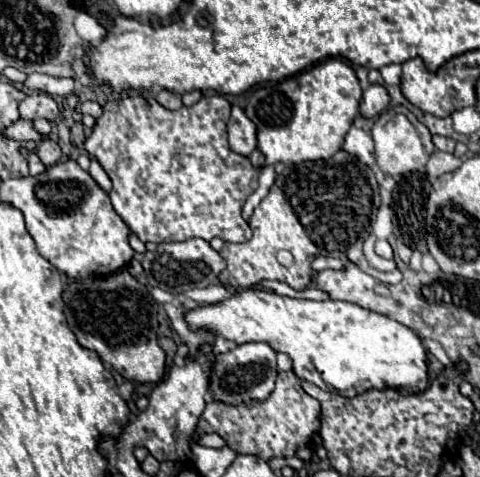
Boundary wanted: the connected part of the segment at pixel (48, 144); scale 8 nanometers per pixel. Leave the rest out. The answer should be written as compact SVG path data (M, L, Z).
M45 137L45 139L37 145L37 155L39 155L39 159L41 159L41 163L43 163L45 167L51 167L51 165L55 165L55 163L59 161L61 149L59 149L59 145L57 145L55 141L51 141L49 137Z

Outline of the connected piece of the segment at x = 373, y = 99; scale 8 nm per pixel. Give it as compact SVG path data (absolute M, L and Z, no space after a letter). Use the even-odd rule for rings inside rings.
M371 85L365 93L363 93L363 99L361 99L361 115L365 119L371 119L371 117L377 117L385 107L389 105L389 95L385 91L385 87L381 85Z

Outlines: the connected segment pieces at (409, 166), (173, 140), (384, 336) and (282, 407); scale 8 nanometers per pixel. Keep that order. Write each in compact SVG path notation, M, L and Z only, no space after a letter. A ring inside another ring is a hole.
M381 113L379 119L373 125L373 141L375 141L375 159L377 165L381 167L383 173L395 177L395 175L403 175L403 173L411 173L411 171L423 171L427 159L431 157L431 153L435 151L433 143L431 143L431 133L423 127L423 133L401 113Z
M129 95L129 97L123 97L123 99L109 99L105 103L103 115L97 119L97 123L95 123L91 135L85 139L83 147L85 147L85 151L91 157L95 157L99 161L99 165L105 169L105 173L113 181L113 189L109 193L111 203L113 203L115 211L123 217L123 221L127 223L127 227L133 233L137 233L143 243L147 243L147 241L151 241L151 243L165 243L165 241L171 241L171 239L173 241L185 241L185 239L191 239L191 237L201 237L205 241L211 241L213 237L219 237L219 239L223 239L227 243L245 243L245 241L251 239L251 227L243 219L241 209L243 209L245 199L255 191L261 169L253 167L247 157L231 151L231 147L227 143L227 121L229 121L229 113L231 113L231 105L221 95L203 95L195 105L181 107L177 111L169 111L169 109L161 107L153 97L143 97L143 95Z
M247 289L231 299L197 307L185 315L191 329L209 329L235 343L265 341L291 357L293 365L311 361L321 377L338 393L355 397L369 389L403 389L421 393L429 385L429 351L419 333L399 321L343 301L291 299L263 289ZM349 353L349 361L347 361ZM361 387L361 389L359 389Z
M279 371L273 393L265 401L245 401L227 405L211 399L195 427L197 435L217 433L237 453L257 455L265 461L273 457L295 457L295 451L309 447L319 433L319 403L301 389L301 379L293 371Z

